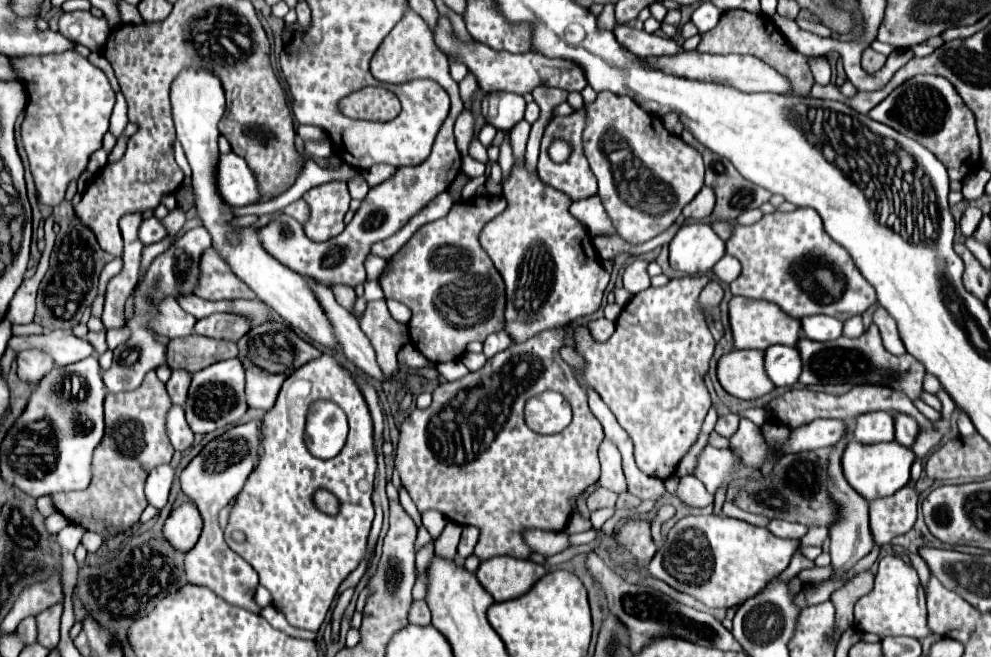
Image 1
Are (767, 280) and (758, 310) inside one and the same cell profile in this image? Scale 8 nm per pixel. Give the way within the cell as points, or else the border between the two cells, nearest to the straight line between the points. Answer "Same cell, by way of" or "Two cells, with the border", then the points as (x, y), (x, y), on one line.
Two cells, with the border (734, 296), (776, 303), (778, 307), (782, 308), (784, 313), (800, 320)

